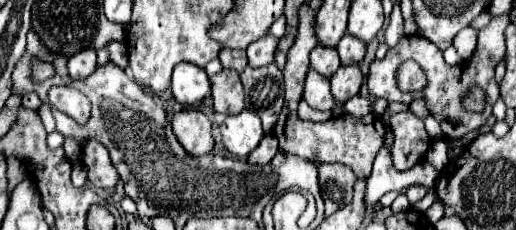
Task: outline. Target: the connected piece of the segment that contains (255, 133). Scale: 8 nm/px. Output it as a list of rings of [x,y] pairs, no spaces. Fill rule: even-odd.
[[[248,109],[238,115],[226,117],[220,125],[220,133],[224,147],[238,159],[246,159],[264,135],[258,115],[252,115],[252,111]]]

